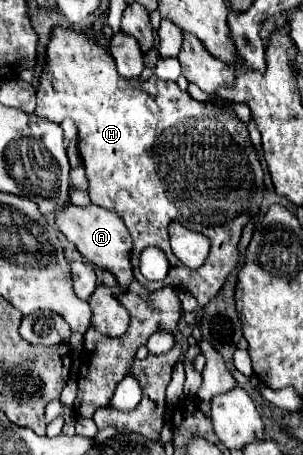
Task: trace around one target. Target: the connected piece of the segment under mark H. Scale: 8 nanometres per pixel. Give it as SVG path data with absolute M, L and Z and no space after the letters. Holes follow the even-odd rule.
M60 26L52 30L52 38L46 48L46 68L40 76L36 100L38 116L46 116L57 124L63 121L63 116L70 116L76 122L78 150L90 180L88 194L92 204L114 210L124 220L134 240L130 262L136 282L152 292L164 286L190 292L196 296L200 306L206 306L220 292L226 276L236 268L240 260L238 244L242 238L242 228L260 210L264 196L264 172L256 148L250 142L246 124L240 122L228 108L220 108L214 102L196 102L188 92L180 90L176 82L160 80L156 76L150 76L146 82L122 78L106 48L84 34ZM172 222L180 222L182 226L200 232L210 240L210 254L200 268L188 270L174 254L170 254L168 226ZM148 246L162 248L170 260L168 276L160 282L150 282L140 274L140 254Z

